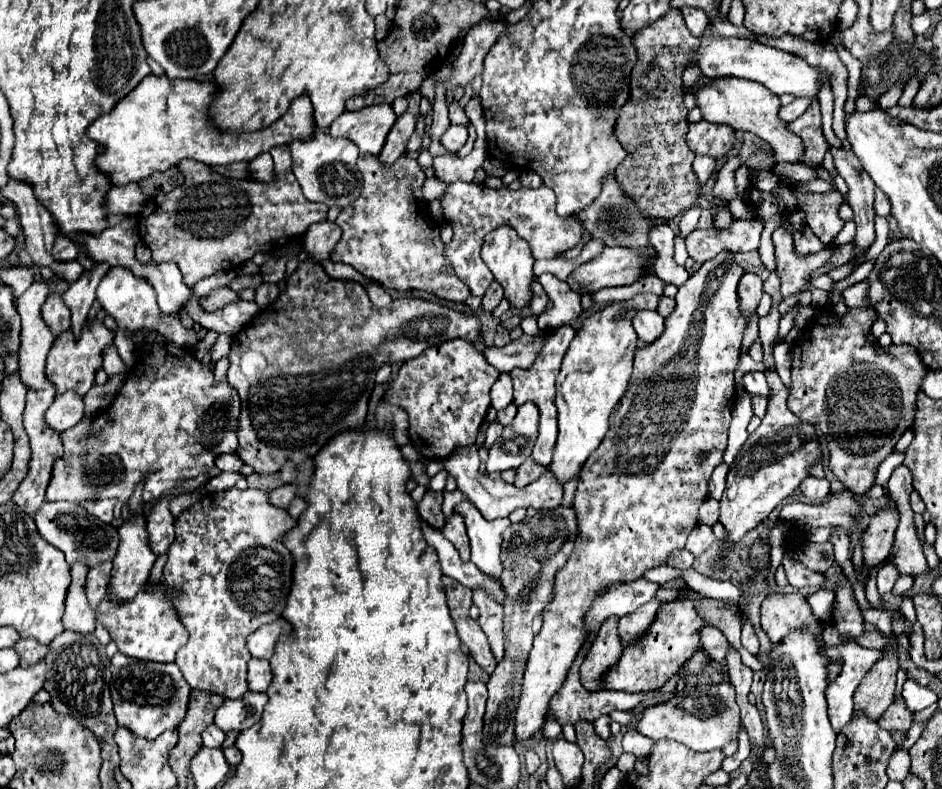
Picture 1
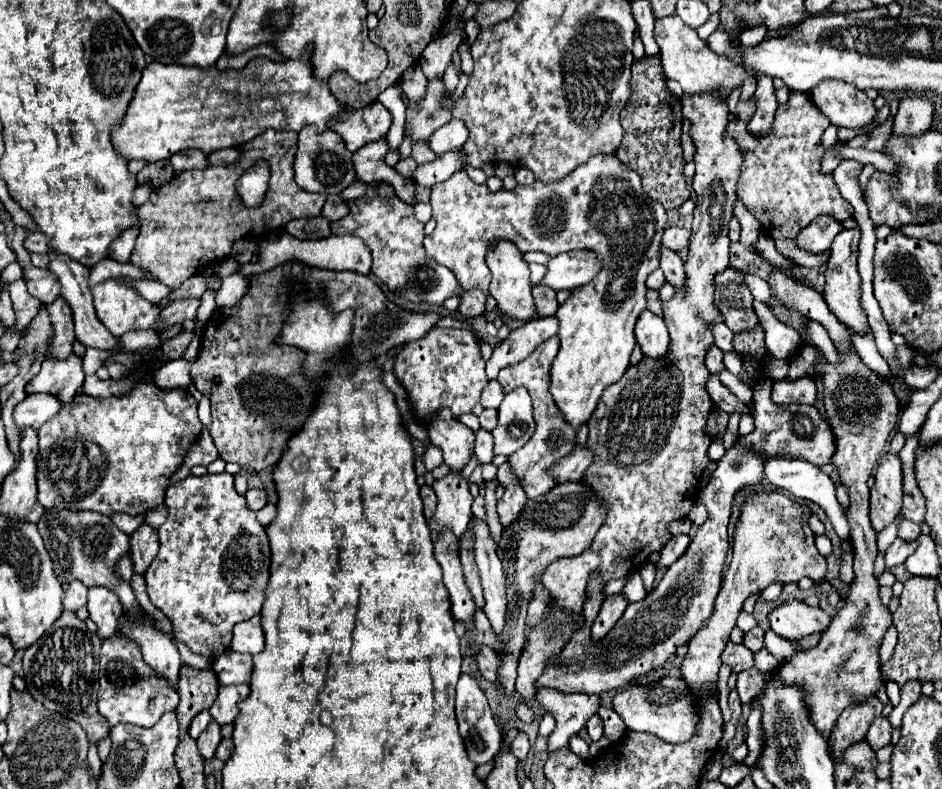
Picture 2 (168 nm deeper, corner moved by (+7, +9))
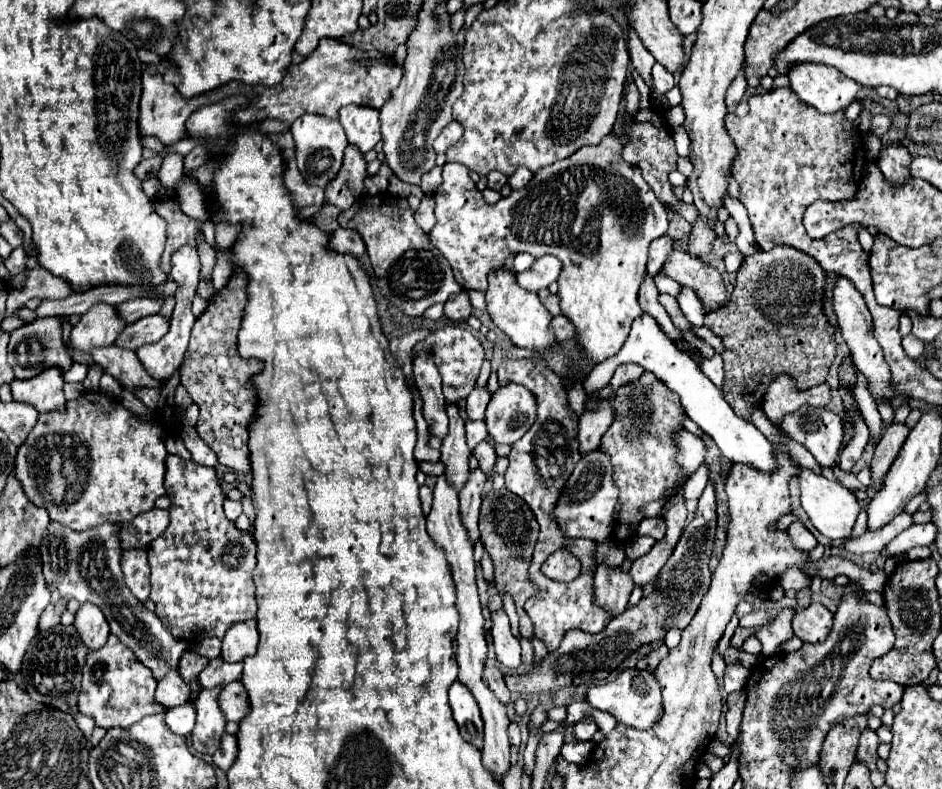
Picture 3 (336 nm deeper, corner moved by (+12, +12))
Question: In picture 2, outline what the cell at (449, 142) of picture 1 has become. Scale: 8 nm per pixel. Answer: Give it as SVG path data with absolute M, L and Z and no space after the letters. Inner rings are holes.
M452 119L450 123L446 123L444 127L436 129L432 139L430 139L430 149L440 155L444 151L450 151L450 149L458 149L462 147L462 143L468 139L468 129L462 121L456 121Z

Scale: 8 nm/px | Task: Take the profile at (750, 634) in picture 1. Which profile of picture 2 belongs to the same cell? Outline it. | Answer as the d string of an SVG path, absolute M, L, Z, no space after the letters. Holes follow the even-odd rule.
M756 625L754 629L750 629L748 633L744 633L744 645L750 649L750 651L758 651L758 649L762 649L764 645L762 645L762 639L764 639L764 631Z

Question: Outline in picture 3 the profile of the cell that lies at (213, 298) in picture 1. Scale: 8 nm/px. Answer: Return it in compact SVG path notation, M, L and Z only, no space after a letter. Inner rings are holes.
M151 314L137 320L131 326L125 326L125 330L117 336L115 344L125 350L137 350L143 344L159 342L167 334L167 330L169 330L169 320L159 314Z

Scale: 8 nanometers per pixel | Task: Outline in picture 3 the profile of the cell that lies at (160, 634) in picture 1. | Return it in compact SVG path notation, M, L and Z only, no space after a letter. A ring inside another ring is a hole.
M169 670L169 674L157 684L155 700L165 708L183 706L191 702L191 690L187 688L187 682L183 682L183 678L175 670L173 672Z

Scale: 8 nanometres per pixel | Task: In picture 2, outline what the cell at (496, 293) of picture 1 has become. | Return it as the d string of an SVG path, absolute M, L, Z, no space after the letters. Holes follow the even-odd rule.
M480 289L466 291L466 293L460 297L458 313L462 313L464 317L476 317L476 315L482 315L482 313L484 313L484 303L486 303L484 291L480 291Z

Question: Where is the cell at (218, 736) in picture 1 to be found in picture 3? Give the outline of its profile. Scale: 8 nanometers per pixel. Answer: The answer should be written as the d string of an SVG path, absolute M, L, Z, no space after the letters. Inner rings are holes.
M183 704L177 708L169 708L165 712L165 724L171 732L187 736L195 726L195 708L193 704Z

